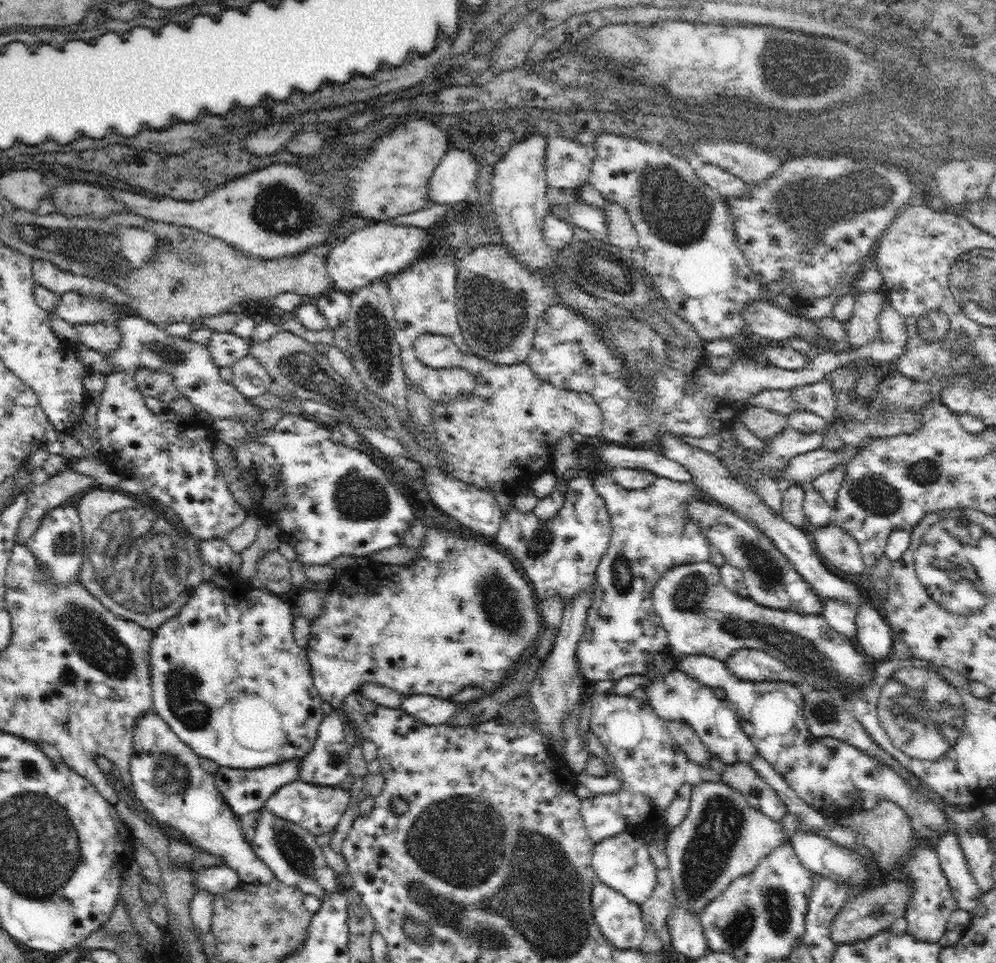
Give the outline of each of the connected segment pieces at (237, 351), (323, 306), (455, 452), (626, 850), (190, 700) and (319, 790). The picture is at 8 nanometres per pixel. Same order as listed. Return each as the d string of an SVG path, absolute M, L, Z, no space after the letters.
M213 331L211 339L206 344L215 364L220 368L230 367L232 362L244 358L250 354L250 341L236 336L233 332Z
M333 288L320 294L314 304L324 315L329 328L332 330L336 330L338 326L346 325L349 310L351 309L351 297L349 294Z
M421 333L414 342L414 351L416 357L426 366L465 368L476 379L472 394L460 395L445 403L434 402L433 435L428 436L439 450L437 456L442 461L439 469L444 474L466 484L476 485L490 492L494 488L502 488L508 495L514 497L522 489L521 485L526 487L540 472L553 472L554 450L565 434L579 432L586 437L600 434L602 430L603 414L594 396L584 392L560 389L552 383L544 382L528 362L500 366L475 355L461 352L449 336L432 333Z
M629 832L616 834L597 843L593 848L591 865L600 881L639 905L650 898L656 886L656 867L650 861L647 844Z
M209 580L203 581L194 588L180 612L170 620L162 622L160 628L153 632L152 644L150 644L153 711L170 726L172 732L178 735L182 742L192 748L195 754L201 758L210 759L219 766L256 769L280 764L280 762L290 762L290 760L302 760L314 746L318 728L325 713L321 708L322 698L313 682L307 651L295 643L292 628L295 613L291 600L282 601L281 596L266 588L256 589L246 586L243 590L222 590L222 587L216 587L213 581Z
M302 779L289 782L281 786L265 802L266 809L279 818L298 824L302 829L308 830L314 837L324 835L335 830L342 818L350 800L349 792L340 785L322 786L302 781Z

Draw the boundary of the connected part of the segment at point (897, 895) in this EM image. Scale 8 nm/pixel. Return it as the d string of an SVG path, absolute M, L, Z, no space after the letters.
M910 879L891 880L875 888L863 887L840 907L830 928L831 939L836 944L855 943L889 929L894 920L904 917L908 902L910 902Z

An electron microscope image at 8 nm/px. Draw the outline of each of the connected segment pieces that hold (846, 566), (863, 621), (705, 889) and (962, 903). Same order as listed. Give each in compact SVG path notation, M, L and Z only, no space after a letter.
M834 522L822 526L814 535L816 552L826 558L830 566L844 574L861 574L866 571L856 539Z
M867 602L857 606L855 616L856 645L862 646L862 652L870 654L872 661L883 661L890 658L893 639L891 628L885 617Z
M702 781L692 785L689 811L684 821L669 832L665 841L675 902L699 914L712 899L718 898L732 881L754 872L762 858L780 843L790 841L792 836L784 835L782 828L782 823L772 821L748 803L741 792L726 783Z
M954 831L946 832L934 843L939 863L948 879L957 908L972 913L980 900L980 887L976 885L972 871Z

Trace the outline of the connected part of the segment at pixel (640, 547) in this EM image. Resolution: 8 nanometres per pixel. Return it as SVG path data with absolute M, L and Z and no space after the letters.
M598 476L593 480L596 493L604 499L612 525L611 541L600 559L595 572L593 601L588 609L584 630L576 648L581 674L588 680L612 680L632 674L642 674L653 661L653 656L669 651L669 638L660 617L652 606L653 588L659 578L671 568L693 562L710 561L713 546L698 521L690 519L684 504L692 500L703 500L701 488L696 481L678 482L657 477L654 484L641 490L626 490L618 486L611 476Z

